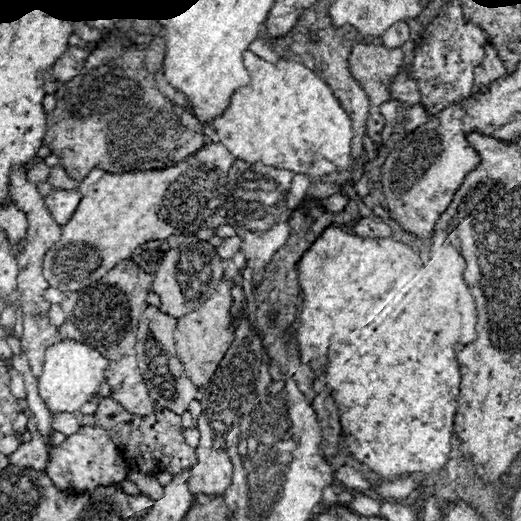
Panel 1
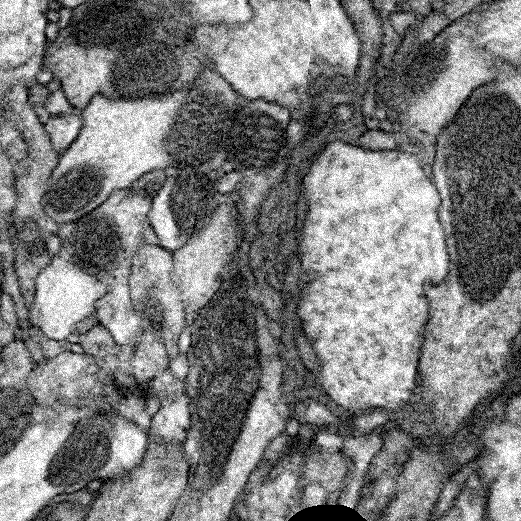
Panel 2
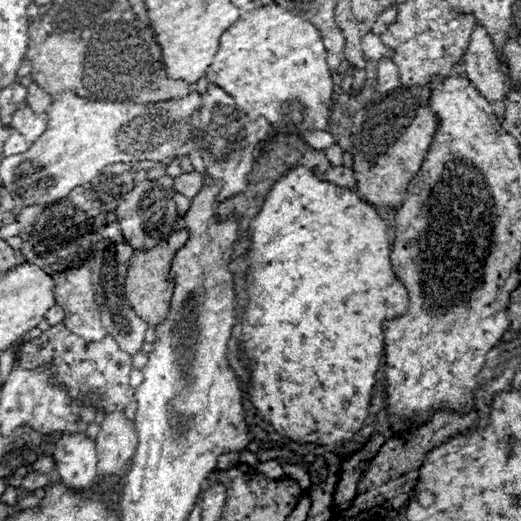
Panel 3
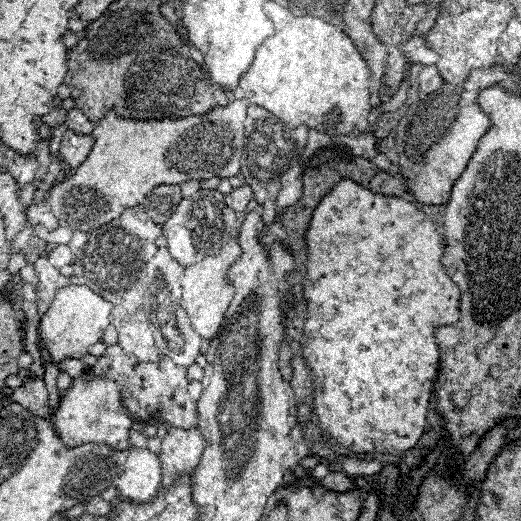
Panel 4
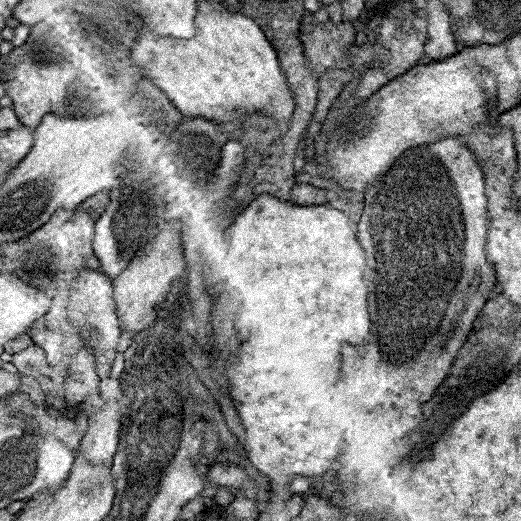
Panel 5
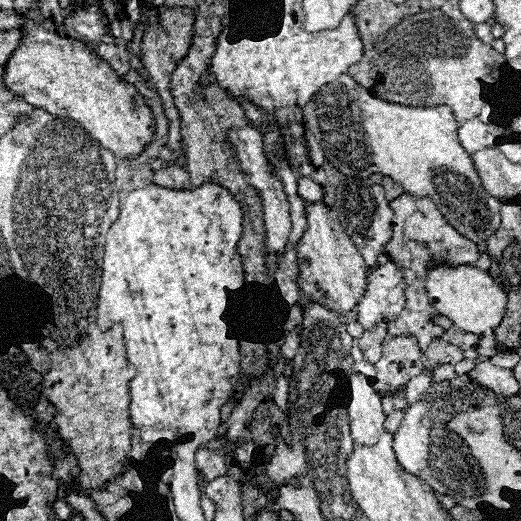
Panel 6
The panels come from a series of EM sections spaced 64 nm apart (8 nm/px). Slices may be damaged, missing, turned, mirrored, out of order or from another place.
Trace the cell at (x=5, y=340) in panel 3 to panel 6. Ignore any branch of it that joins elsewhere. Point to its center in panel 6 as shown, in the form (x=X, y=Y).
(x=468, y=297)

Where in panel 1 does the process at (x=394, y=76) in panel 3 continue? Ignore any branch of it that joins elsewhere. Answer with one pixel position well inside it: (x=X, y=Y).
(x=415, y=119)

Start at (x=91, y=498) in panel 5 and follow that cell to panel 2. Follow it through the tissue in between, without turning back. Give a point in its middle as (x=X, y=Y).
(x=131, y=510)

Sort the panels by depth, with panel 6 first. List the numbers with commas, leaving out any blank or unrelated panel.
6, 5, 2, 1, 4, 3

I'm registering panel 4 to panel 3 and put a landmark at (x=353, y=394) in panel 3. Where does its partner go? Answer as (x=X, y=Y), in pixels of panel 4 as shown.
(x=413, y=399)

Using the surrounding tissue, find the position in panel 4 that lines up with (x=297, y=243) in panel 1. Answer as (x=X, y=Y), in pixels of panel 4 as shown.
(x=310, y=197)

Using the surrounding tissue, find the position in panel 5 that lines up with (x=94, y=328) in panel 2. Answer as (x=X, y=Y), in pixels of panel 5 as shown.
(x=28, y=347)

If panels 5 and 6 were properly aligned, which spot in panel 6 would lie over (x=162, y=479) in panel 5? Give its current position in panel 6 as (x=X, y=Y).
(x=302, y=460)

